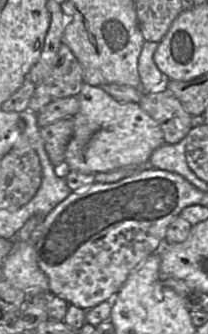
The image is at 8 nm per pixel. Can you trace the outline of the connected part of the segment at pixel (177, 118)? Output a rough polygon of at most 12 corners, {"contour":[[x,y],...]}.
{"contour":[[167,89],[138,104],[159,124],[165,143],[180,142],[192,115]]}

